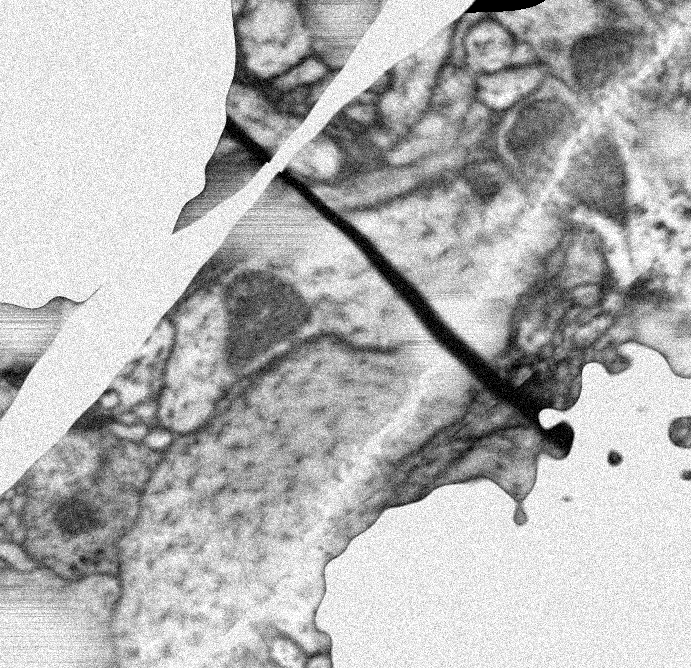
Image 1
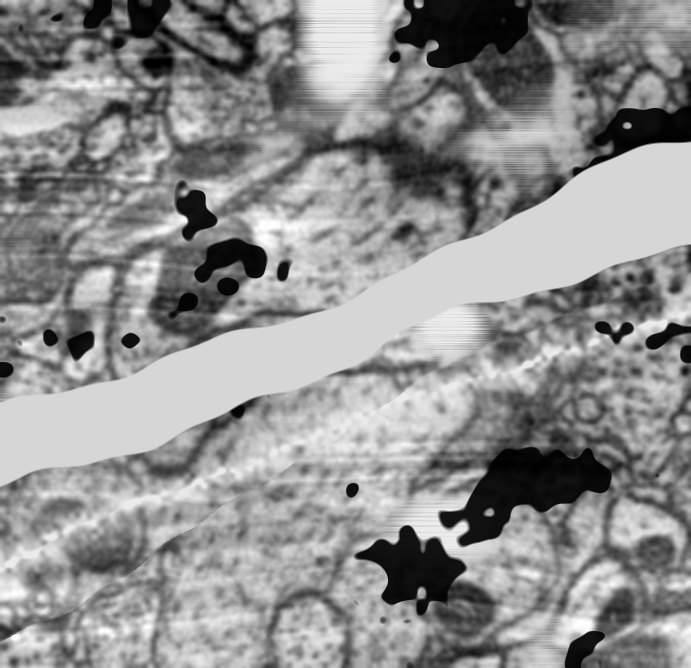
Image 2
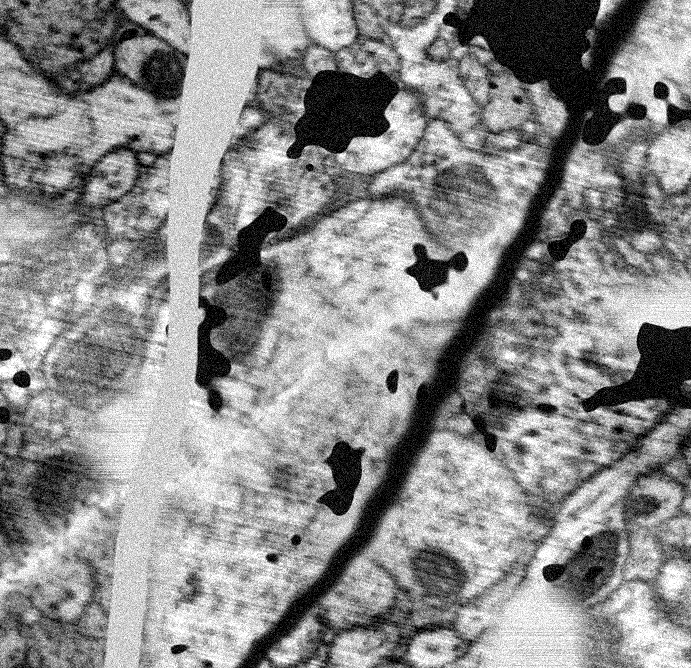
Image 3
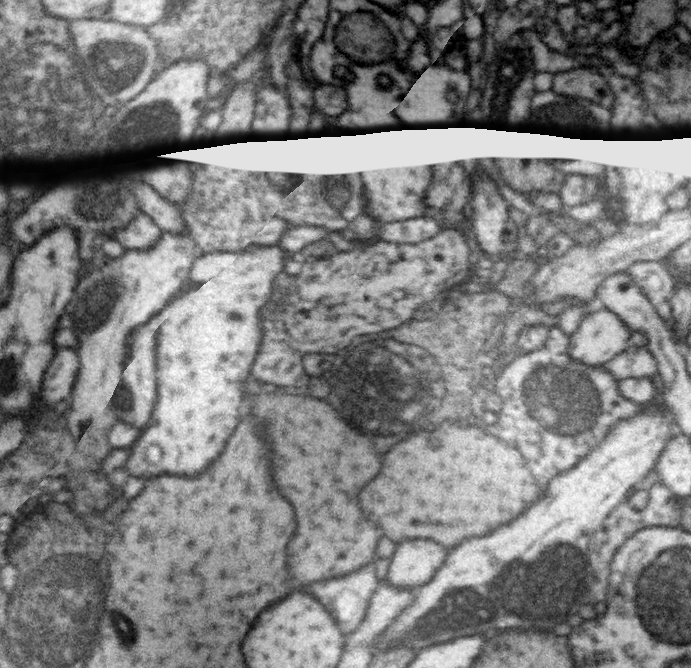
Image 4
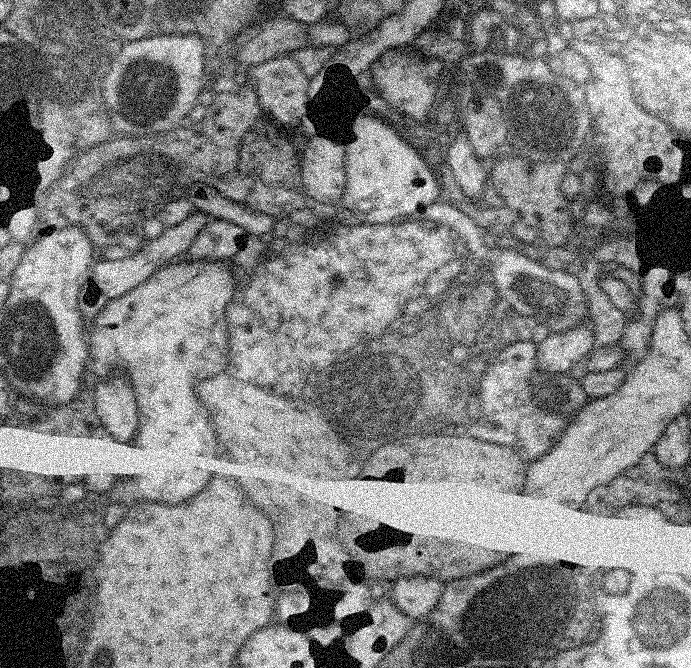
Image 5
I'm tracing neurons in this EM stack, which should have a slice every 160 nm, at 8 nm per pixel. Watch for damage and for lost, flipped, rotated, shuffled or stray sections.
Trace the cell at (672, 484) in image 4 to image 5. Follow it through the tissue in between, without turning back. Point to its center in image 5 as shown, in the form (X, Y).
(673, 447)

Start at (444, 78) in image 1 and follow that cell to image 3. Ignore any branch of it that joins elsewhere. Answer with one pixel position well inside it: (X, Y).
(475, 77)

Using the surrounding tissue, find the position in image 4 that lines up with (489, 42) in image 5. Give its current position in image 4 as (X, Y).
(505, 62)

